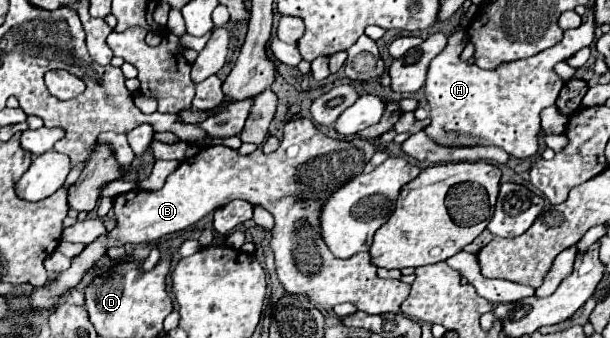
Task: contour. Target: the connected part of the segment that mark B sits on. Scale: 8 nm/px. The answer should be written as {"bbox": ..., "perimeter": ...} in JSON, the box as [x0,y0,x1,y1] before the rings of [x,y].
{"bbox":[29,118,409,314],"perimeter":[[[309,118],[289,120],[285,124],[285,138],[281,140],[279,148],[271,154],[263,154],[261,148],[257,148],[249,156],[239,156],[235,150],[225,148],[225,146],[214,145],[201,148],[193,158],[187,158],[185,162],[179,164],[179,168],[175,172],[169,174],[169,178],[161,190],[157,190],[157,192],[133,190],[133,192],[117,196],[113,200],[113,212],[117,218],[117,226],[107,236],[89,244],[79,256],[75,256],[71,268],[61,272],[53,284],[37,290],[29,298],[29,302],[35,310],[49,310],[61,300],[61,296],[65,292],[69,292],[71,288],[75,288],[79,284],[83,274],[89,268],[93,268],[97,264],[97,260],[101,260],[107,254],[107,246],[111,246],[111,244],[141,244],[141,242],[159,240],[161,236],[171,234],[171,232],[179,232],[179,230],[195,224],[197,220],[201,220],[211,210],[217,210],[219,206],[225,206],[231,200],[239,198],[239,200],[245,200],[253,206],[261,206],[273,214],[275,224],[271,231],[273,240],[271,240],[270,245],[273,248],[273,254],[275,254],[277,276],[279,276],[281,284],[285,286],[287,294],[303,294],[313,304],[319,304],[323,308],[333,308],[341,302],[351,302],[357,306],[357,310],[367,312],[367,314],[399,312],[399,304],[405,300],[409,284],[403,284],[399,280],[379,278],[377,268],[371,264],[369,256],[363,252],[355,254],[353,258],[347,258],[347,260],[335,258],[329,252],[329,248],[323,244],[323,240],[319,240],[319,200],[323,200],[323,196],[327,196],[327,192],[333,192],[335,188],[339,188],[339,184],[345,184],[347,180],[351,180],[351,176],[361,174],[363,166],[371,160],[373,154],[375,154],[375,144],[371,140],[353,138],[347,142],[347,140],[327,138],[325,134],[321,134],[315,128],[315,124]]]}

